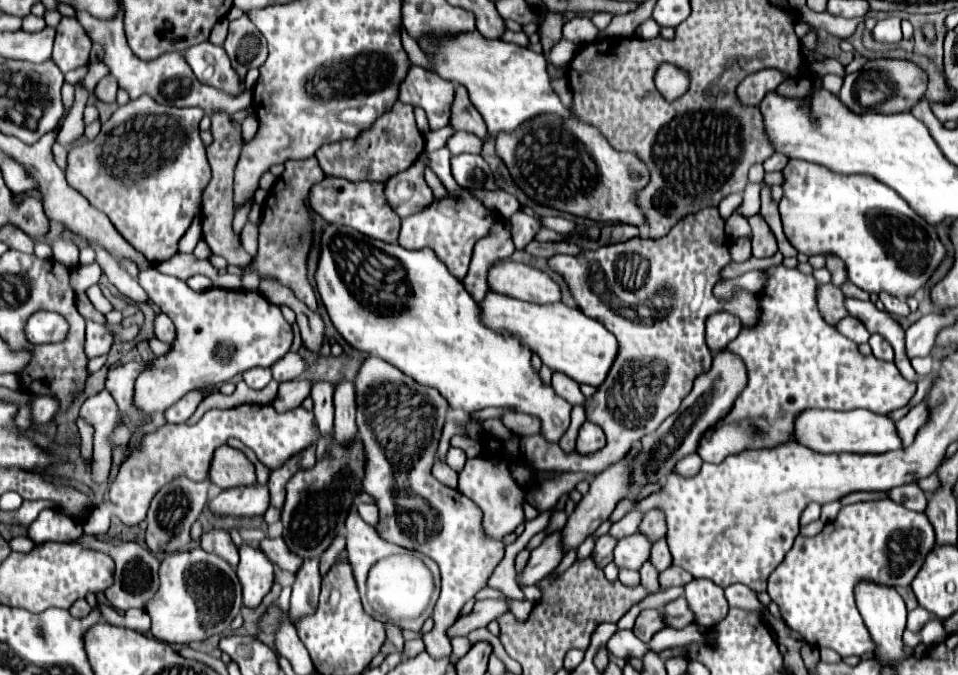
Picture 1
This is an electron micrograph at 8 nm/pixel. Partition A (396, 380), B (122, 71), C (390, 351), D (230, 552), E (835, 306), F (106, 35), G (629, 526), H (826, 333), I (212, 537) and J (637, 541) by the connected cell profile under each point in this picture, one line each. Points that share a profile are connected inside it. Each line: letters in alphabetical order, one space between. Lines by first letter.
A
B F
C
D I
E
G
H
J

